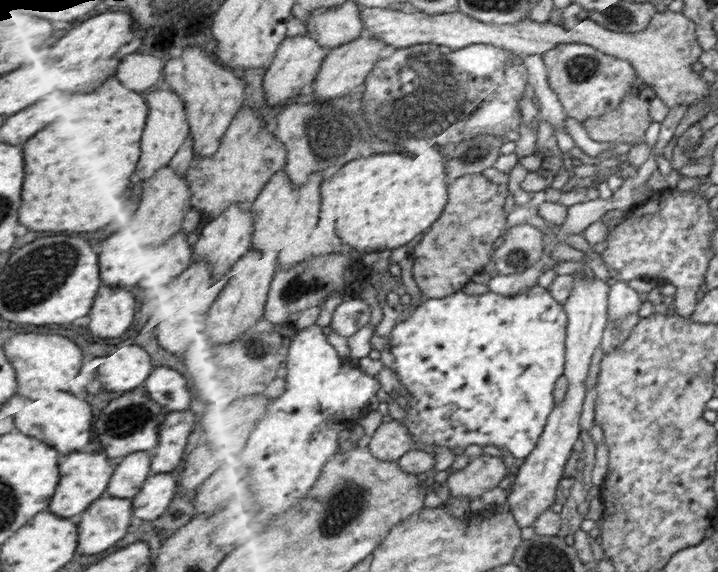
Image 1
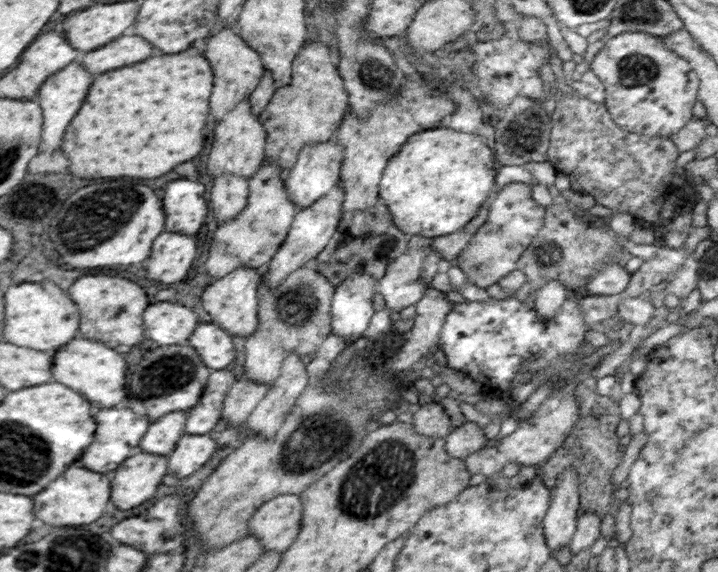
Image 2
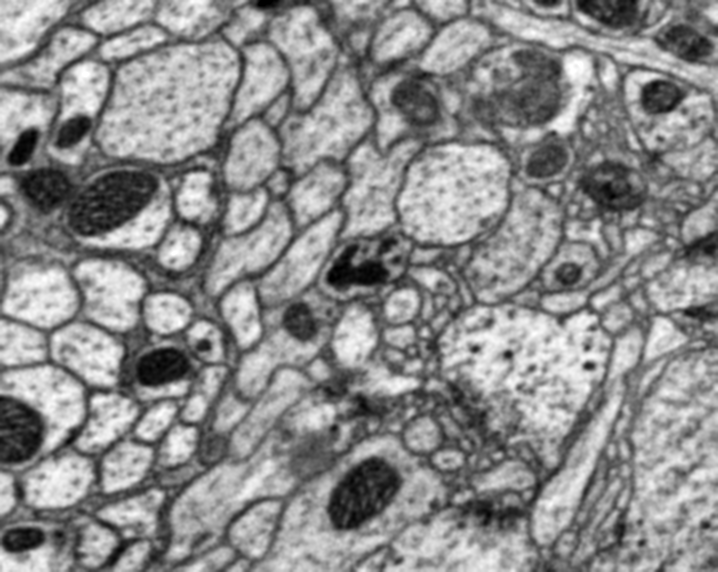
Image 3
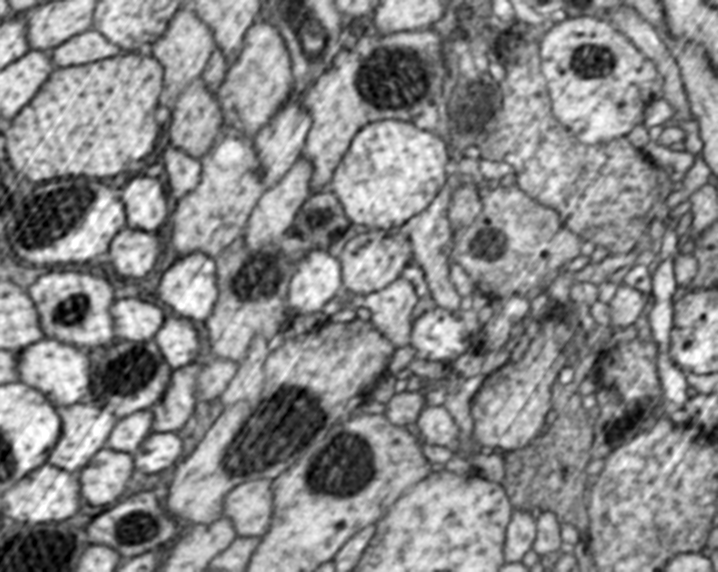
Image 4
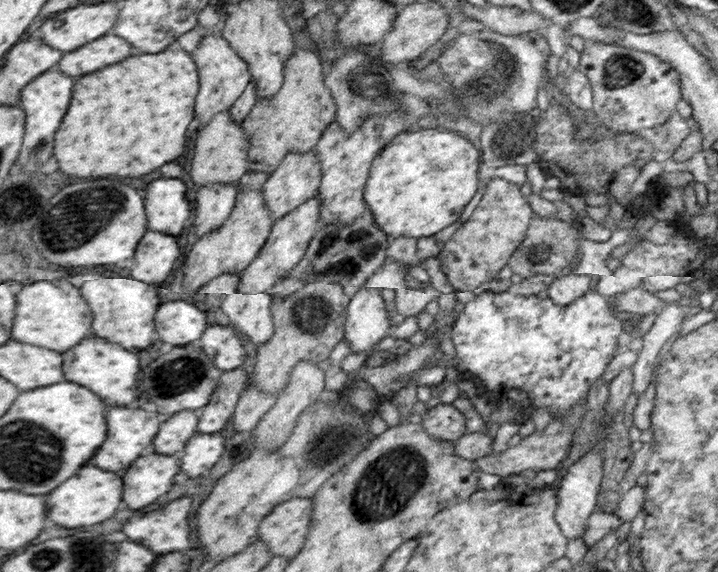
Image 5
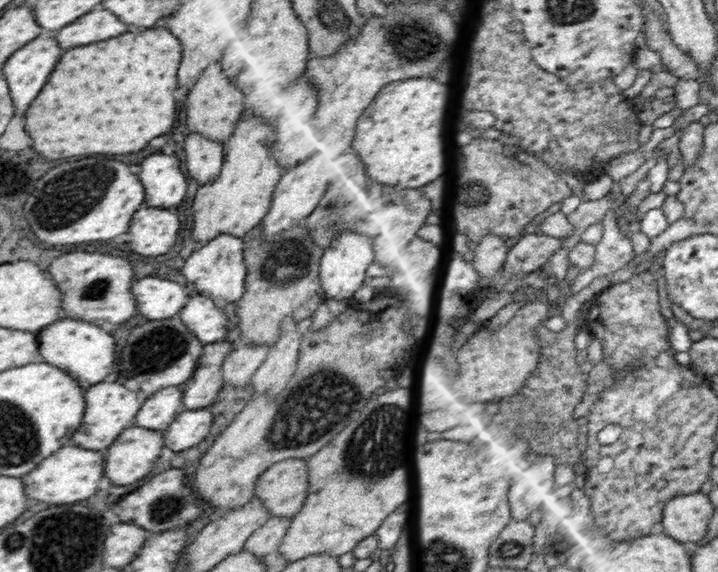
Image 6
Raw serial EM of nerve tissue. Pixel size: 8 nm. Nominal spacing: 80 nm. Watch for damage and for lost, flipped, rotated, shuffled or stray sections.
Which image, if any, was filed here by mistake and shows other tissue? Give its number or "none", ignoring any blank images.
none

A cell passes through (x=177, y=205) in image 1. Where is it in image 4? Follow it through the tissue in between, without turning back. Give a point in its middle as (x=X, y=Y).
(x=197, y=122)

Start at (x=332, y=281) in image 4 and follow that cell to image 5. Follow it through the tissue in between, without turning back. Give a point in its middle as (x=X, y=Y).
(x=369, y=324)

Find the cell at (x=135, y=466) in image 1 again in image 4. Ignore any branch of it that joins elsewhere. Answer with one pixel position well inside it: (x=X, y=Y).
(x=132, y=432)

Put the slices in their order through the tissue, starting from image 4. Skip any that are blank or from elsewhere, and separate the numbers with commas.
4, 6, 2, 5, 3, 1

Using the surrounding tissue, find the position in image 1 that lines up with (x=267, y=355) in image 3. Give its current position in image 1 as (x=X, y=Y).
(x=225, y=381)

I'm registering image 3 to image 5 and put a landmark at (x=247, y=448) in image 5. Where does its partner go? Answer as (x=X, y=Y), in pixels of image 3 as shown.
(x=228, y=442)

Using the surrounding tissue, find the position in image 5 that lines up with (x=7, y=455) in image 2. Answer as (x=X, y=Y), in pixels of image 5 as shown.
(x=23, y=455)

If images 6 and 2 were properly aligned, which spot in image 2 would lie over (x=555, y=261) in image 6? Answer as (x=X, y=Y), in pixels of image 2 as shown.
(x=612, y=322)

